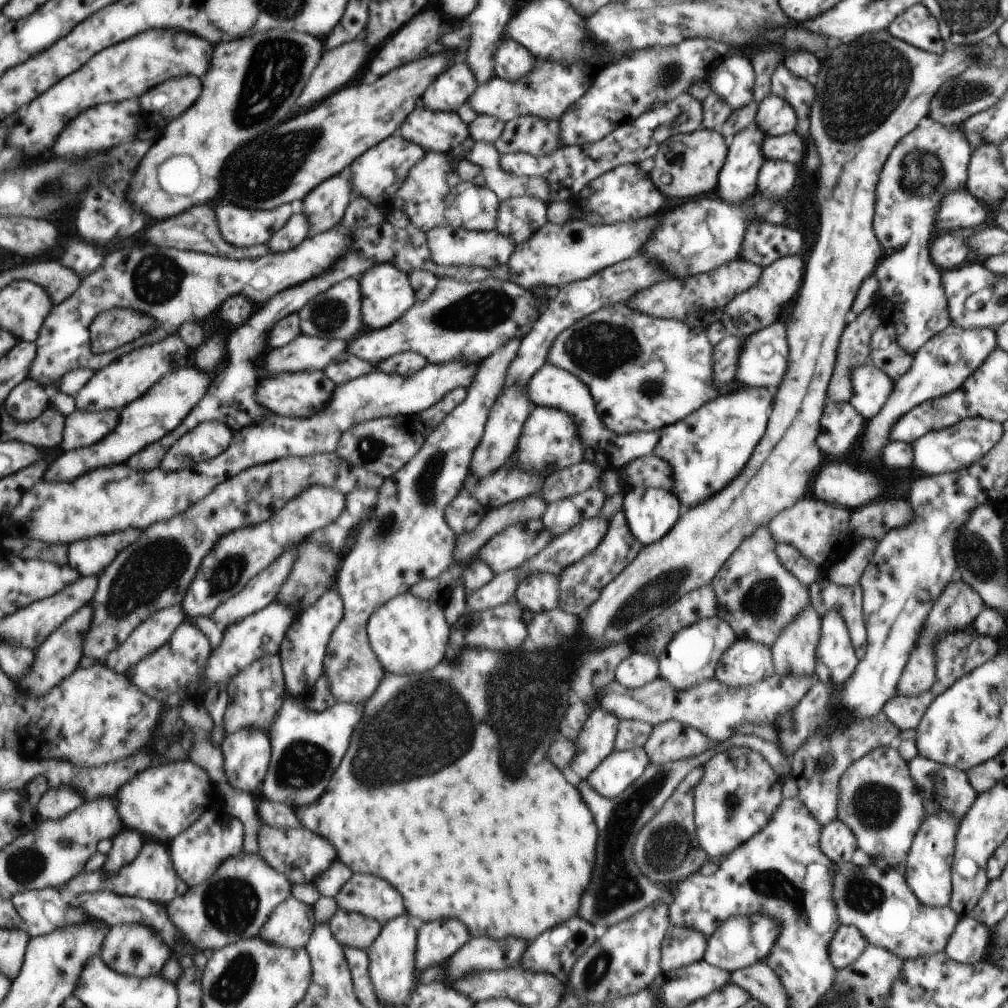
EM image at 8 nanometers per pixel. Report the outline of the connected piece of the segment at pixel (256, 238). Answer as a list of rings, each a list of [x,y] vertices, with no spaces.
[[[234,204],[222,206],[218,219],[228,242],[238,247],[254,247],[270,243],[294,216],[291,204],[277,210],[251,210]]]

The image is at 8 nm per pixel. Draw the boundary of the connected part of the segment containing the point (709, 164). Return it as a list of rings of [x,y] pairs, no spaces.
[[[703,129],[688,135],[672,137],[662,146],[650,162],[649,178],[653,186],[669,202],[678,202],[684,198],[694,198],[702,194],[713,195],[717,186],[719,174],[725,165],[726,140],[720,132]]]

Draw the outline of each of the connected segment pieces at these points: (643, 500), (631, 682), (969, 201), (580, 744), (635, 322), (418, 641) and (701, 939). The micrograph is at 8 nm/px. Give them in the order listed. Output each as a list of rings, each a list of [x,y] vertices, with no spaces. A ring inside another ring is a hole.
[[[628,487],[623,496],[623,514],[630,533],[643,547],[659,542],[682,516],[682,506],[676,495],[668,490],[653,487]]]
[[[634,652],[624,663],[621,663],[616,670],[616,681],[628,689],[636,689],[659,678],[658,656],[650,652]]]
[[[966,188],[948,194],[944,204],[941,202],[935,221],[935,232],[976,229],[985,224],[988,210]]]
[[[604,708],[591,710],[578,739],[574,741],[576,757],[572,760],[569,772],[577,780],[587,780],[604,760],[615,752],[619,720]]]
[[[624,303],[604,306],[564,330],[553,341],[547,363],[574,374],[587,384],[592,399],[596,400],[596,408],[600,402],[597,414],[604,418],[604,426],[608,426],[608,430],[612,430],[614,435],[660,430],[672,422],[675,424],[678,420],[683,421],[702,406],[712,400],[716,401],[720,394],[724,396],[720,386],[716,386],[716,378],[712,374],[714,348],[710,346],[708,336],[705,335],[706,330],[694,323],[686,322],[688,321],[654,318],[654,315],[648,316]]]
[[[411,593],[392,598],[380,606],[366,626],[370,647],[387,673],[418,676],[446,658],[452,644],[451,626],[443,606],[433,601],[422,601]]]
[[[672,925],[663,942],[662,971],[668,974],[701,962],[706,946],[707,939],[700,932]]]

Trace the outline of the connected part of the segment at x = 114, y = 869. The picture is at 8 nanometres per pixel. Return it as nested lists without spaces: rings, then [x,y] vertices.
[[[126,828],[114,839],[114,847],[101,868],[106,875],[120,875],[126,866],[133,864],[145,848],[146,840],[140,831]]]

